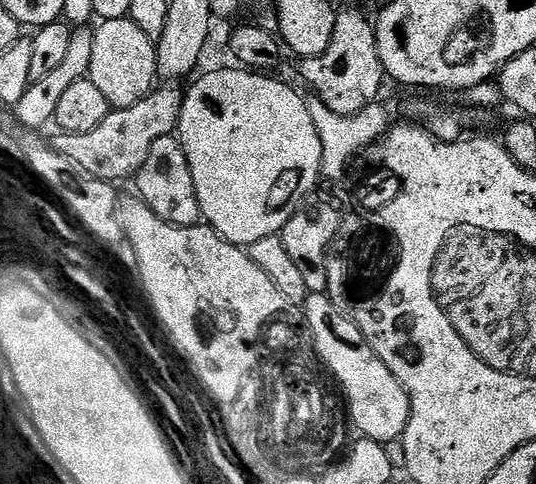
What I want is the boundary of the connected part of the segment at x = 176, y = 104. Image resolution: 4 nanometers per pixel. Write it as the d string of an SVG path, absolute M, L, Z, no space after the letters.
M176 88L160 89L153 89L152 93L130 108L113 109L106 116L106 120L102 120L98 128L90 128L90 132L57 133L54 149L61 156L78 164L80 171L91 178L113 184L120 184L123 178L135 179L142 164L146 164L146 156L152 145L162 140L162 136L172 134L180 124L185 91L172 90Z

